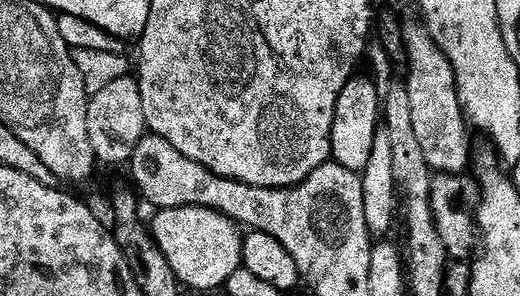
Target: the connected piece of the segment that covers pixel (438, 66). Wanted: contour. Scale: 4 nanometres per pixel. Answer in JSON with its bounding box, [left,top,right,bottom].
[403,22,473,175]

